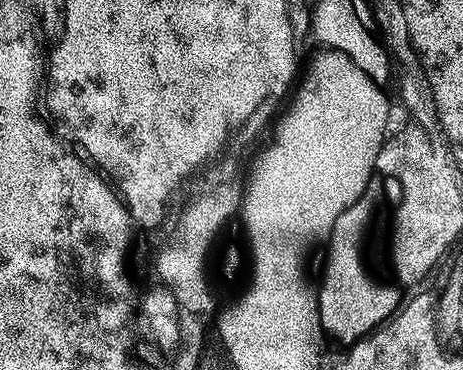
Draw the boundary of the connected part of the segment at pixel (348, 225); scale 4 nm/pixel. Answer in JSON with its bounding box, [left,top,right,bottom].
[317,178,402,346]

